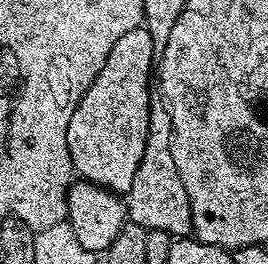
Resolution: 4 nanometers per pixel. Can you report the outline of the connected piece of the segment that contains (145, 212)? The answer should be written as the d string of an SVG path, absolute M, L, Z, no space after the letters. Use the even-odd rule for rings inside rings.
M165 101L151 102L148 145L140 169L136 171L136 181L132 183L128 199L129 218L145 227L147 232L167 231L170 237L186 237L191 234L194 226L192 209L184 181L180 181L180 173L176 173L176 161L172 157L172 117Z

